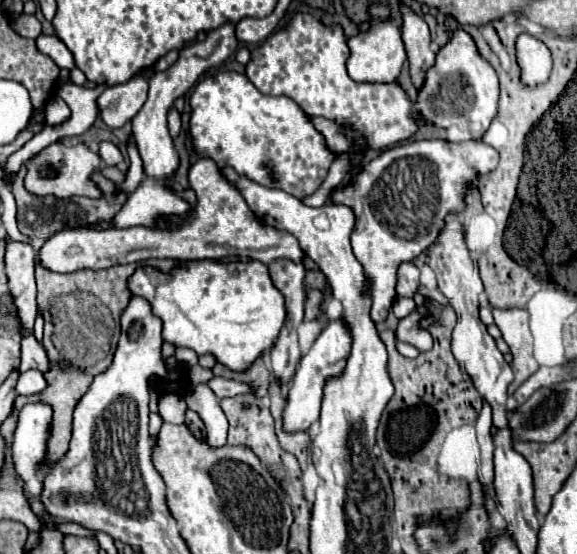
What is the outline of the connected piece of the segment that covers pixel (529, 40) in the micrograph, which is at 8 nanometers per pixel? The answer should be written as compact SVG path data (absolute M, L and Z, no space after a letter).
M521 33L515 41L515 51L517 51L517 65L519 65L519 81L523 87L539 87L547 83L551 69L553 69L553 59L549 47L539 41L537 37L531 37L527 33Z

